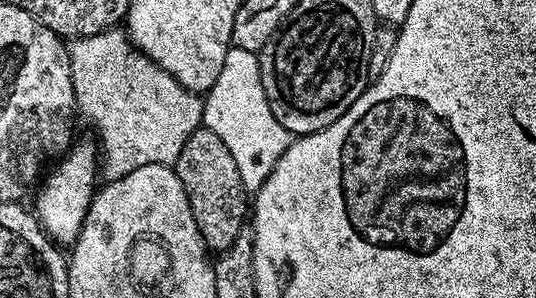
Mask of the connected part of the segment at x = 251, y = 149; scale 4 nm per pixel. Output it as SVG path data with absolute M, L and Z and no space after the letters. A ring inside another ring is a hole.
M236 47L229 48L227 59L223 59L223 71L219 71L219 79L215 79L203 100L204 128L215 131L215 135L223 139L227 151L231 151L231 156L235 159L235 167L239 167L239 179L243 179L246 191L261 189L275 163L279 163L283 151L287 151L291 135L287 127L283 127L283 123L275 119L271 103L267 103L260 56Z

